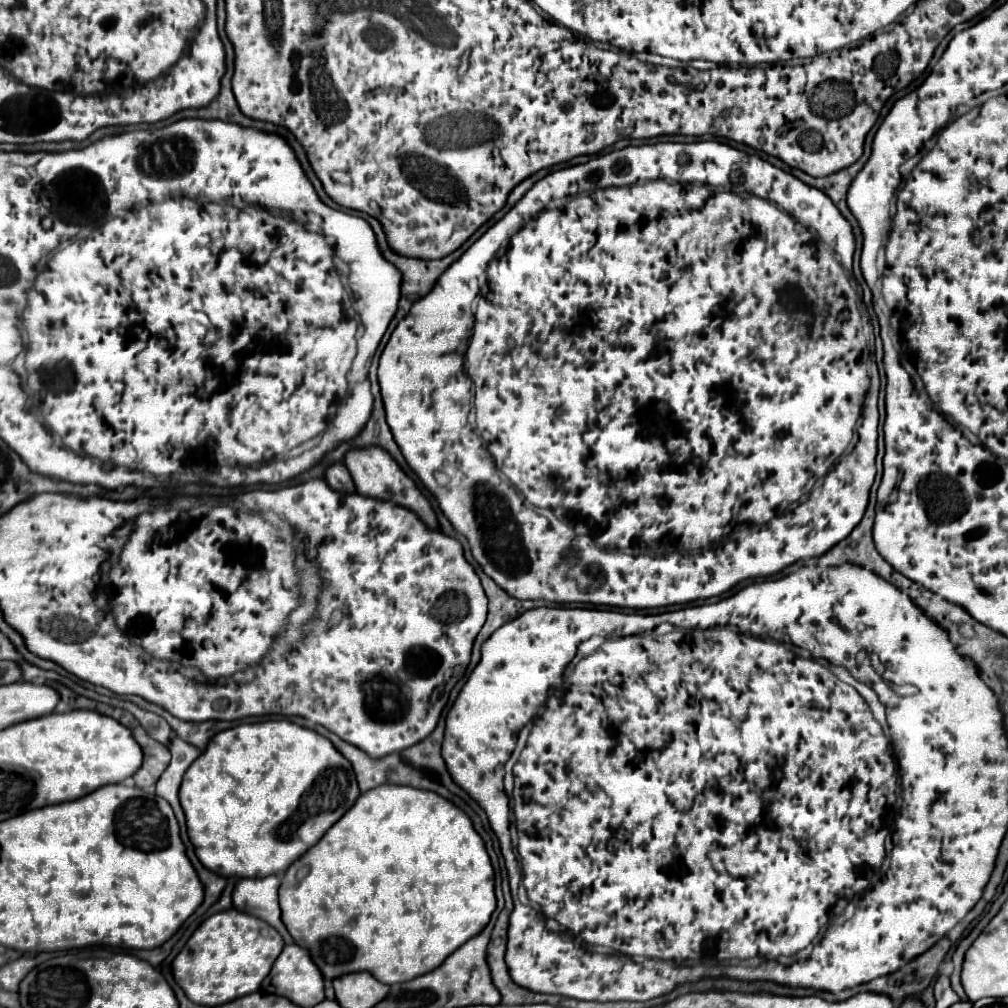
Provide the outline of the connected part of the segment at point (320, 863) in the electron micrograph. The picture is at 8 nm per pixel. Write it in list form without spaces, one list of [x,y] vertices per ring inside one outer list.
[[[381,785],[377,789],[361,793],[355,805],[323,835],[323,839],[285,871],[285,877],[279,887],[279,905],[283,913],[283,923],[287,931],[291,933],[293,941],[309,951],[313,963],[319,967],[319,971],[323,973],[327,981],[339,979],[347,973],[367,971],[385,985],[397,985],[437,969],[455,949],[459,949],[465,941],[481,933],[481,929],[489,923],[491,913],[495,911],[493,867],[485,851],[483,839],[477,835],[469,817],[459,807],[451,805],[449,801],[441,799],[439,795],[431,791],[419,791],[413,787],[397,787],[397,785]]]

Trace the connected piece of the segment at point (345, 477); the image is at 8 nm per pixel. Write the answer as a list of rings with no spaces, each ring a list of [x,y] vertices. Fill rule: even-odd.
[[[335,463],[335,465],[327,467],[327,469],[325,469],[325,481],[327,481],[329,487],[335,489],[335,491],[345,491],[345,493],[355,491],[353,479],[351,479],[351,475],[349,475],[349,471],[345,469],[343,463]]]

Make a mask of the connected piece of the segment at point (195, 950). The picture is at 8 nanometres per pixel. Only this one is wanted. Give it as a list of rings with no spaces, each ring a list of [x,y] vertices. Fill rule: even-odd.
[[[239,909],[219,911],[195,929],[191,939],[173,959],[173,977],[191,1001],[217,1007],[257,991],[281,949],[283,939],[269,923],[249,913],[241,913]]]

